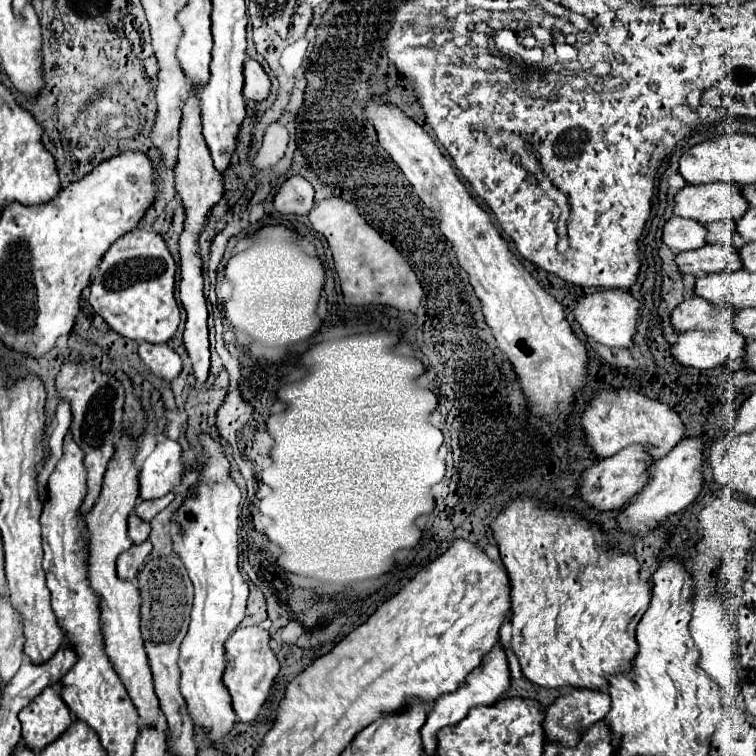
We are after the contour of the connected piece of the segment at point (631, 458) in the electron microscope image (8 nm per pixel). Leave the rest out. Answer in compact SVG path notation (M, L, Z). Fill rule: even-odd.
M628 445L622 451L618 451L612 457L600 459L598 465L584 471L584 483L582 483L582 499L594 507L596 511L610 511L620 509L642 491L642 487L648 481L648 467L654 465L654 459L646 453L642 445Z

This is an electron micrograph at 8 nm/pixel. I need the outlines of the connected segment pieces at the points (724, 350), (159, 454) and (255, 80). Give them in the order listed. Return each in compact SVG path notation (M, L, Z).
M686 331L672 345L672 357L688 367L710 369L728 361L742 361L746 339L740 333Z
M166 439L156 445L156 449L146 457L142 471L140 471L140 499L156 499L170 491L176 491L182 485L184 465L182 465L182 447L174 439Z
M248 59L244 65L244 77L246 77L246 85L244 85L244 97L248 101L264 101L270 95L270 77L266 75L266 71L258 65L258 61Z

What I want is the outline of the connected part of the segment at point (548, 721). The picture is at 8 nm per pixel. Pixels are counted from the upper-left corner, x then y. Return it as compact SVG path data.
M568 689L564 691L548 709L546 709L546 719L544 719L544 731L548 743L560 741L564 745L576 745L580 739L582 731L604 719L606 713L610 711L610 695L606 691L596 691L596 689Z

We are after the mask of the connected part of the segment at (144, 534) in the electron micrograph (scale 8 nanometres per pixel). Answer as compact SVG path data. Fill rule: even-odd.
M132 513L132 517L128 519L128 533L130 533L130 539L134 545L140 545L148 539L150 535L150 523L148 521L142 521L136 513Z

